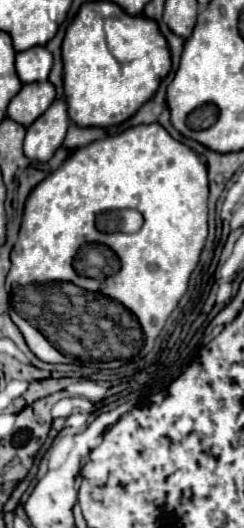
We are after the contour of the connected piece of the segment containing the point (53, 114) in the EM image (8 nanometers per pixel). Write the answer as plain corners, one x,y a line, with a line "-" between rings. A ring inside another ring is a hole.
55,100
49,106
49,110
27,128
23,144
25,156
29,156
31,160
47,162
55,154
55,150
63,144
67,126
69,126
67,104
63,100

